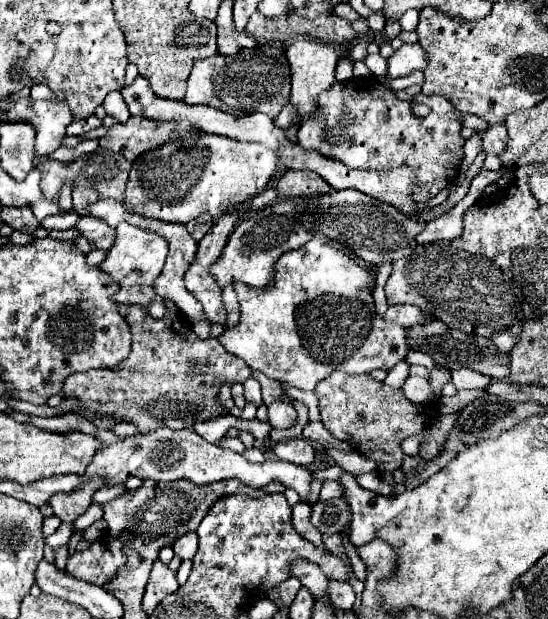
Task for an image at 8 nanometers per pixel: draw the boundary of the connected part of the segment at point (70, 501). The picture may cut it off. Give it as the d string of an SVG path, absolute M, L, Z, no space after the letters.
M96 479L96 481L92 481L92 483L88 483L88 485L84 485L80 491L74 491L74 493L70 493L70 495L54 495L52 499L50 499L50 507L52 507L52 511L54 511L54 515L60 519L60 521L64 521L64 523L72 523L72 521L76 521L88 507L90 507L90 503L92 503L92 495L94 495L94 491L100 487L100 481Z

